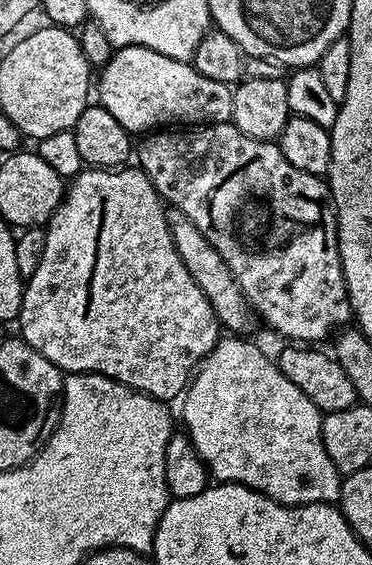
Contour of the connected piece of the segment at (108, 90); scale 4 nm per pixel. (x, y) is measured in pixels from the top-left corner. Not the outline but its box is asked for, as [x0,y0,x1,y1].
[95,47,233,133]

